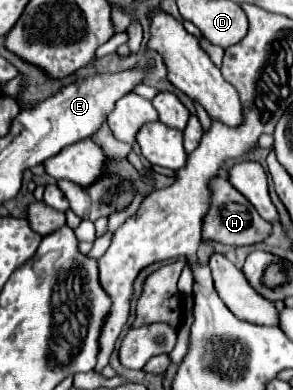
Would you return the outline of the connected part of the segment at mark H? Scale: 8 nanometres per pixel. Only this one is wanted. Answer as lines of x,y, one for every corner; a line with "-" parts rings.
224,176
212,178
208,186
212,192
212,198
210,198
210,208
206,212
206,218
202,220
204,240
216,240
230,246
250,246
250,244
262,242
270,234
270,224
260,218
254,206
250,206
250,202
242,198
242,194
234,190
234,186
230,186
230,182

